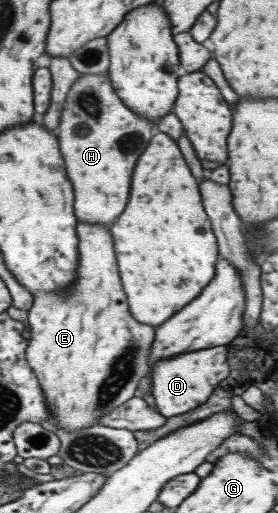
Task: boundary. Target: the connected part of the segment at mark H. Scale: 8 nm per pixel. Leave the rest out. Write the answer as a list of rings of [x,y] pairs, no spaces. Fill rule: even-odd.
[[[84,73],[67,91],[59,118],[59,149],[73,185],[73,211],[85,223],[109,223],[125,207],[129,177],[139,153],[156,132],[154,125],[131,111],[115,95],[108,75]]]

